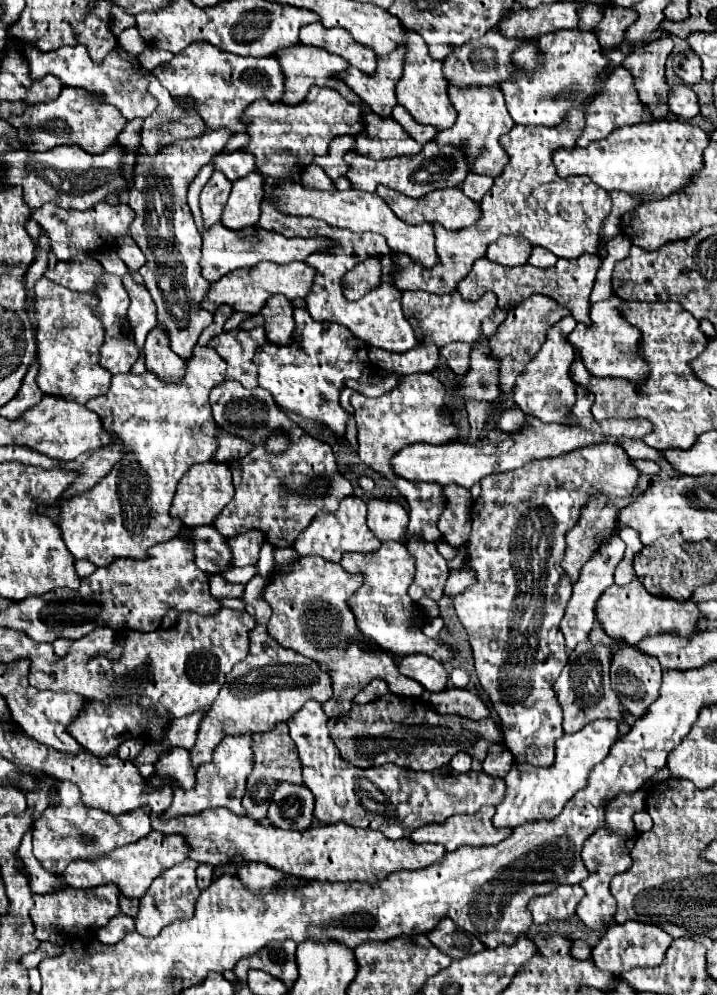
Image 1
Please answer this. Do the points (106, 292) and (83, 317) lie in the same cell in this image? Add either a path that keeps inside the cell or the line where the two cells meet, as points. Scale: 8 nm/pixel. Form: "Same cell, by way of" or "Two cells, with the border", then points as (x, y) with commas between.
Two cells, with the border (93, 292), (97, 299), (94, 313), (104, 326), (104, 342), (99, 350), (99, 364), (104, 369), (109, 370), (112, 375)

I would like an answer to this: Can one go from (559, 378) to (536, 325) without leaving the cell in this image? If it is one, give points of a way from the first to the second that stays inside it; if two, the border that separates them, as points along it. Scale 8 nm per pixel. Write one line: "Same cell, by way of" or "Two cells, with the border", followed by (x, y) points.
Two cells, with the border (512, 395), (519, 374), (523, 372), (525, 366), (544, 346), (548, 329), (551, 329), (563, 318), (570, 317)

